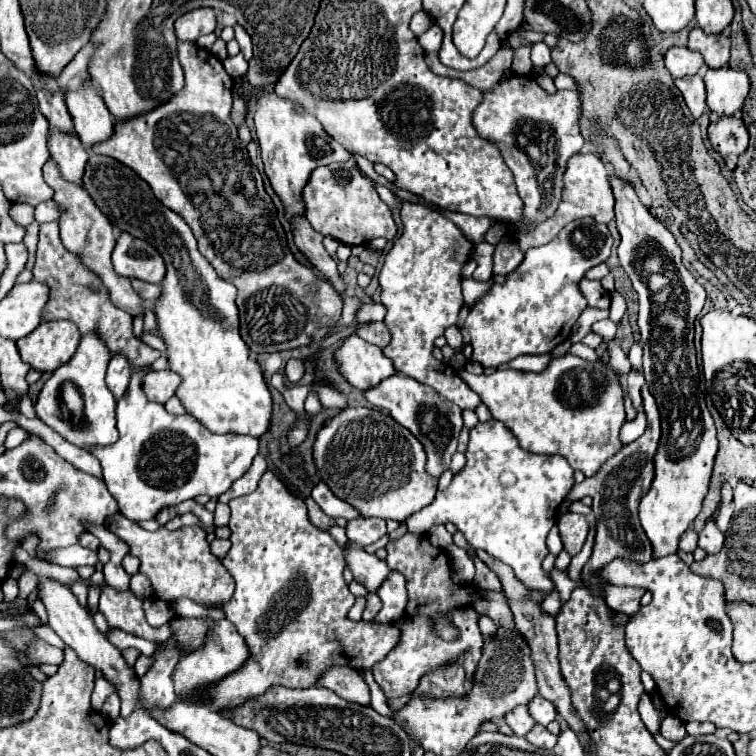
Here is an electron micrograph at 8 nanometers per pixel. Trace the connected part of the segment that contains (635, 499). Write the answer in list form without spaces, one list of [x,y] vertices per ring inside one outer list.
[[[642,387],[642,399],[644,399],[644,413],[648,417],[648,427],[640,439],[626,445],[622,451],[618,451],[600,471],[590,479],[584,479],[582,483],[574,483],[572,493],[564,497],[564,501],[582,499],[584,495],[590,495],[594,499],[594,515],[596,515],[596,543],[592,557],[588,559],[582,579],[594,583],[590,589],[598,595],[602,591],[598,589],[598,583],[602,583],[598,577],[594,577],[594,571],[602,569],[606,563],[610,563],[614,557],[628,557],[638,563],[646,563],[652,559],[652,543],[646,537],[640,521],[638,521],[638,503],[648,493],[648,487],[654,479],[654,455],[661,438],[661,417],[656,407],[656,399],[648,391],[648,387]]]

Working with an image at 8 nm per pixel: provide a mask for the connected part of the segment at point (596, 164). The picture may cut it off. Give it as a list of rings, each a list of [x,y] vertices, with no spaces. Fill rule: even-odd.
[[[578,153],[572,159],[568,159],[568,169],[564,173],[564,197],[562,197],[562,203],[560,203],[556,215],[552,219],[548,219],[548,223],[538,225],[536,229],[532,229],[526,235],[514,235],[514,239],[518,241],[522,251],[528,251],[530,247],[552,241],[560,233],[560,229],[564,225],[568,225],[568,221],[582,219],[588,215],[594,217],[598,223],[612,221],[614,219],[614,195],[612,195],[610,183],[608,183],[608,169],[600,161],[600,157],[596,157],[592,153]]]

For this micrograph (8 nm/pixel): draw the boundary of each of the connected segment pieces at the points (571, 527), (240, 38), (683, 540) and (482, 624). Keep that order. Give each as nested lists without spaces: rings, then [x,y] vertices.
[[[562,513],[558,517],[558,527],[560,527],[560,537],[564,547],[568,549],[570,555],[580,553],[586,535],[590,531],[590,521],[586,515],[578,515],[578,513]]]
[[[234,25],[234,35],[236,35],[236,41],[240,45],[240,51],[242,51],[244,59],[250,61],[252,59],[252,39],[250,39],[250,35],[240,25]]]
[[[688,529],[680,537],[679,549],[684,552],[693,552],[697,547],[698,534],[693,529]]]
[[[479,614],[478,620],[479,627],[481,629],[482,635],[489,638],[496,633],[496,626],[493,621],[485,614]]]

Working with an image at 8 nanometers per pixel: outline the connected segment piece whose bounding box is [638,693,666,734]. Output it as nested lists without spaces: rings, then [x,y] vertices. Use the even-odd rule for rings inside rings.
[[[644,693],[640,697],[640,703],[638,703],[638,713],[645,724],[646,728],[651,734],[656,734],[660,730],[661,722],[666,717],[666,714],[661,713],[654,707],[652,699],[648,693]]]

